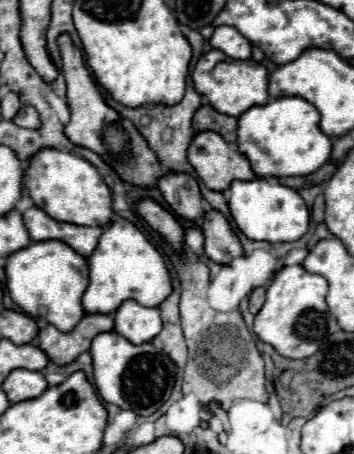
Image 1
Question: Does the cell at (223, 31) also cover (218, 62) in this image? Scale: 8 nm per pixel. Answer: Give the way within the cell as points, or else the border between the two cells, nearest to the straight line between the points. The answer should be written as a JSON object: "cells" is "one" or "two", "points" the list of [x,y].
{"cells":"two","points":[[208,47],[219,49],[222,53],[225,53],[228,57],[231,57],[232,59],[251,59]]}

